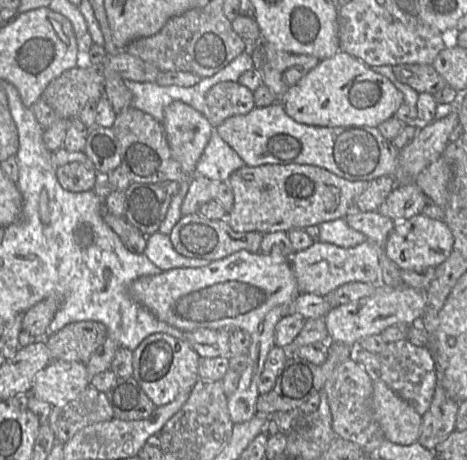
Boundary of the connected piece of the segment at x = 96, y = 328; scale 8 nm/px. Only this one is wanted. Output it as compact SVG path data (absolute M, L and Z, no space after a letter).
M77 321L46 337L53 361L87 363L91 354L108 339L107 328L97 321Z

